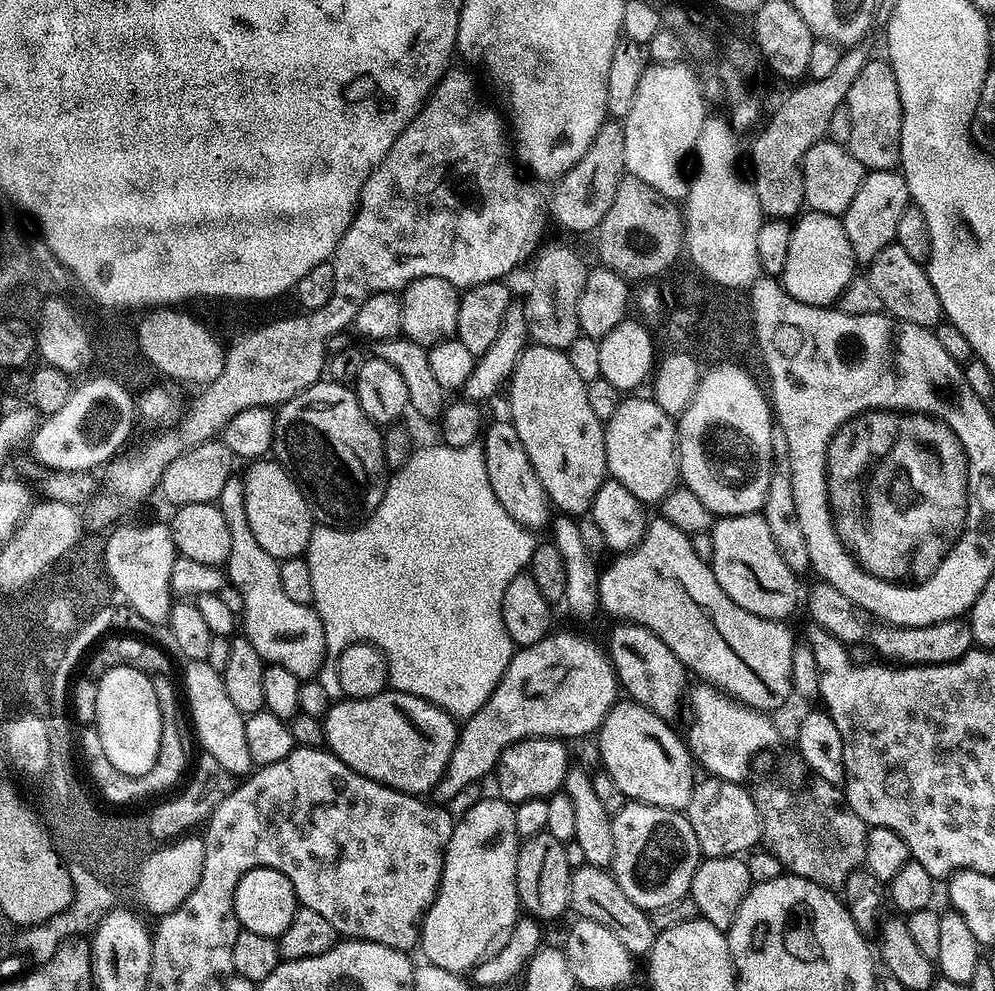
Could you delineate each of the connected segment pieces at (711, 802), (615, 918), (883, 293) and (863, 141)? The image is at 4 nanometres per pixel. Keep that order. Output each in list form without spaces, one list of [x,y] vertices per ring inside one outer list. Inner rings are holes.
[[[704,779],[708,780],[702,781],[701,784],[699,781],[693,787],[686,809],[688,821],[694,830],[694,838],[698,838],[701,857],[740,856],[751,853],[762,840],[760,811],[755,795],[749,789],[747,792],[743,783],[734,780]]]
[[[584,863],[572,873],[570,898],[571,911],[576,911],[577,917],[606,926],[610,934],[614,934],[614,938],[618,938],[618,942],[622,942],[622,946],[626,946],[626,950],[631,952],[633,957],[644,958],[652,951],[658,930],[652,924],[651,915],[634,902],[630,902],[630,898],[626,898],[622,886],[618,886],[611,871]]]
[[[897,242],[885,246],[871,264],[867,265],[866,275],[870,286],[882,297],[884,312],[895,320],[910,322],[914,326],[922,326],[929,330],[941,323],[942,313],[938,294],[934,294],[934,286],[930,286],[930,278],[925,265],[906,254],[906,250]]]
[[[869,59],[858,78],[854,78],[854,86],[850,86],[846,105],[850,116],[850,138],[846,145],[848,152],[854,154],[854,158],[858,158],[868,172],[895,169],[900,163],[903,108],[898,82],[887,59]]]

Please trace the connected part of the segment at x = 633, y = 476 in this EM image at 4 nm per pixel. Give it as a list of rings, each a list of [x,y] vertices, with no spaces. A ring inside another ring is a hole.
[[[640,394],[621,399],[618,410],[614,410],[614,418],[604,424],[608,476],[622,482],[622,486],[646,506],[656,506],[680,480],[678,424],[655,400],[647,395],[636,395]]]

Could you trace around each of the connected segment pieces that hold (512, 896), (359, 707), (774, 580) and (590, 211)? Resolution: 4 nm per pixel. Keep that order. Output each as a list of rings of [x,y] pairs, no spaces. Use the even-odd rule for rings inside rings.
[[[493,798],[493,800],[480,800],[477,804],[472,804],[465,810],[461,816],[453,823],[452,833],[450,834],[450,842],[444,850],[444,869],[440,875],[440,885],[436,891],[436,897],[431,906],[428,907],[428,913],[424,916],[424,923],[420,926],[420,939],[418,941],[419,951],[424,951],[423,959],[427,963],[434,966],[442,966],[442,970],[450,970],[461,974],[468,974],[473,971],[479,964],[487,962],[493,956],[496,956],[507,942],[510,941],[512,931],[518,917],[521,915],[522,909],[520,899],[518,898],[518,886],[516,885],[516,867],[518,866],[518,854],[520,853],[520,845],[522,837],[518,834],[518,830],[514,826],[515,807],[506,800]]]
[[[385,690],[369,700],[341,699],[329,707],[327,714],[322,717],[322,723],[327,751],[346,762],[346,766],[374,782],[413,794],[428,794],[435,789],[450,762],[458,735],[457,721],[450,713],[422,698],[395,690]]]
[[[763,515],[719,517],[712,525],[711,534],[714,538],[712,573],[734,603],[764,620],[784,622],[789,619],[787,616],[795,614],[796,603],[802,600],[802,590],[800,594],[800,584],[796,581],[799,579],[786,566],[782,554],[778,554]]]
[[[606,122],[594,134],[594,142],[590,142],[590,150],[574,162],[570,170],[566,170],[551,185],[550,216],[564,228],[572,232],[588,232],[599,229],[602,218],[606,218],[606,210],[610,210],[610,202],[614,202],[614,193],[618,190],[618,182],[626,175],[626,138],[624,126],[620,122]]]

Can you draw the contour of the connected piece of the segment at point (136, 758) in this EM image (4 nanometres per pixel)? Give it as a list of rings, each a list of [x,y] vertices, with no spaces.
[[[130,666],[108,668],[106,674],[98,676],[94,729],[100,736],[108,763],[121,777],[146,774],[158,758],[162,742],[162,714],[155,688],[153,677]]]

